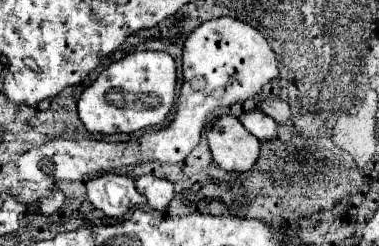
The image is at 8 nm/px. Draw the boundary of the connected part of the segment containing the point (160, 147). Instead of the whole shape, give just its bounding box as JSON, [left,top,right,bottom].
[18,18,278,188]

